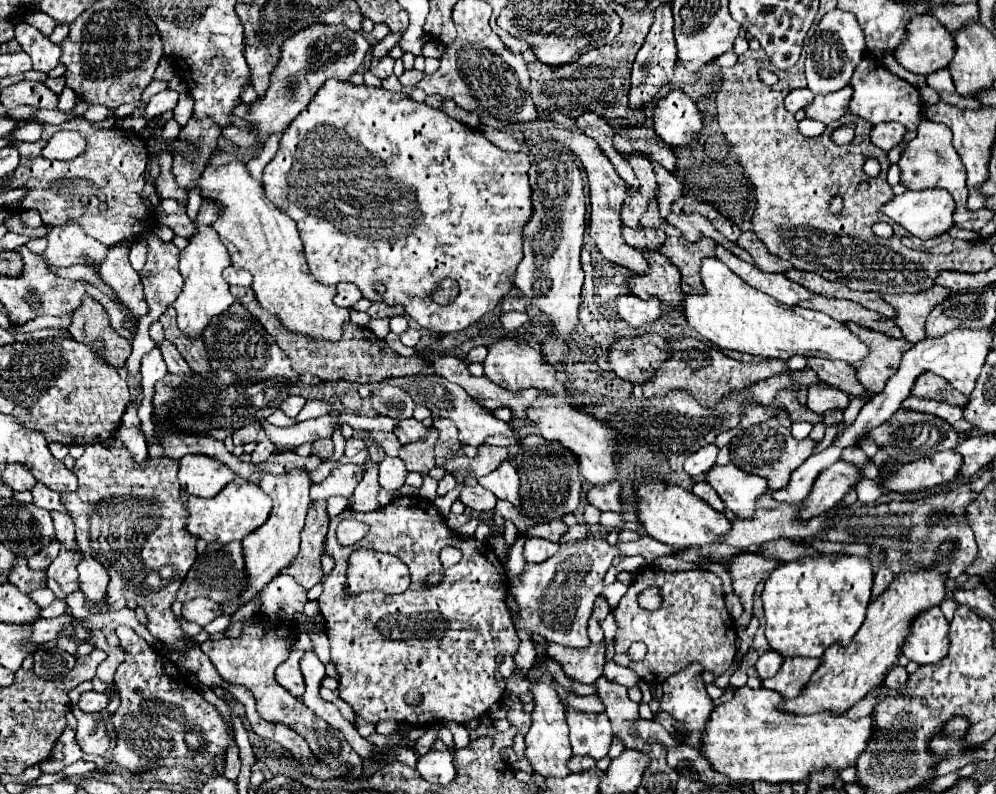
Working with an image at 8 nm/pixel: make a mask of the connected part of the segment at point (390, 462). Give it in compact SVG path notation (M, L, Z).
M385 457L379 463L379 485L389 491L397 491L403 485L405 475L405 463L399 457Z

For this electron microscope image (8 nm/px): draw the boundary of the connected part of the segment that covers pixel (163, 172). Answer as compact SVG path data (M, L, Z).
M153 151L153 155L159 159L159 177L155 181L155 187L157 187L159 197L161 199L171 197L171 199L177 199L177 201L183 201L185 203L187 201L187 191L183 191L175 183L173 175L171 175L171 161L173 161L171 153L167 153L167 151Z

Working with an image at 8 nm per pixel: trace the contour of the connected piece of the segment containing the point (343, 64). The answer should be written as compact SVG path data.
M313 23L305 29L299 29L287 37L281 45L281 57L269 75L269 89L263 97L257 97L251 105L247 115L243 117L249 125L249 131L257 135L257 143L253 145L253 155L259 157L263 151L265 141L273 133L285 131L289 121L293 121L313 99L317 89L331 77L335 79L349 79L351 73L359 69L365 55L369 51L369 41L351 31L347 25L327 25L327 23Z

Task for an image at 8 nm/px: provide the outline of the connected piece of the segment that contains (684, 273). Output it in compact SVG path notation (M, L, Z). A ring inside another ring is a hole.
M667 237L659 245L659 253L665 255L679 269L683 293L701 293L701 257L713 257L713 247L715 241L709 237L701 237L695 243L687 241L685 237Z

